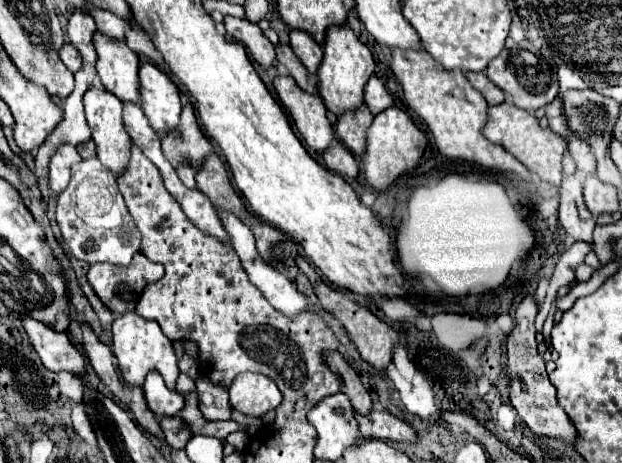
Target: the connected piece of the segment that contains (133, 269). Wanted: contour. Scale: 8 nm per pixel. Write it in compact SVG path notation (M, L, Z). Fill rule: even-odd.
M135 254L129 266L115 266L115 264L93 264L87 272L87 278L93 286L93 290L97 292L97 296L101 298L101 302L115 314L125 314L131 312L137 302L139 296L143 294L143 288L155 280L159 280L163 276L163 266L155 264L151 260L147 260L143 254Z

